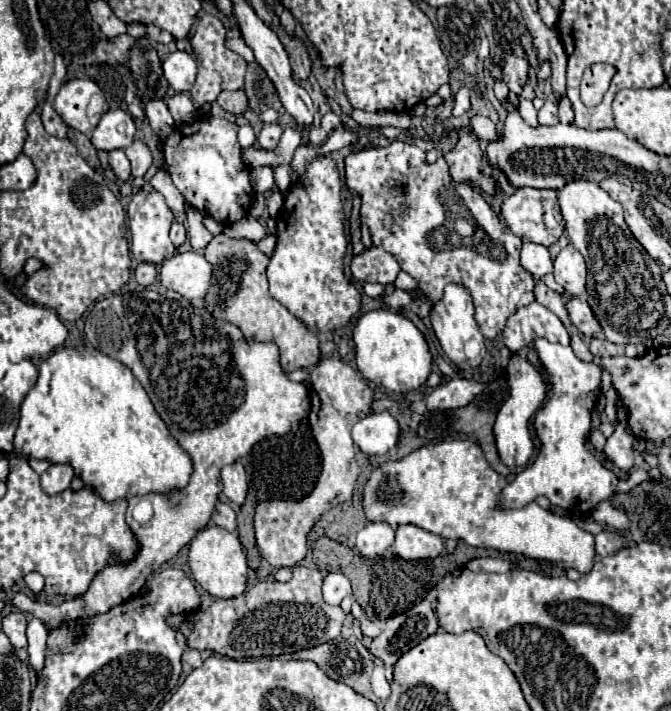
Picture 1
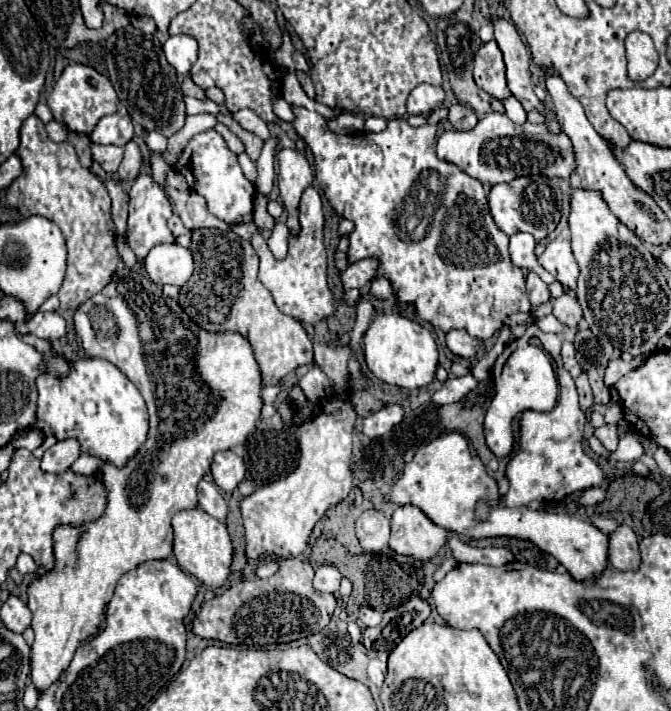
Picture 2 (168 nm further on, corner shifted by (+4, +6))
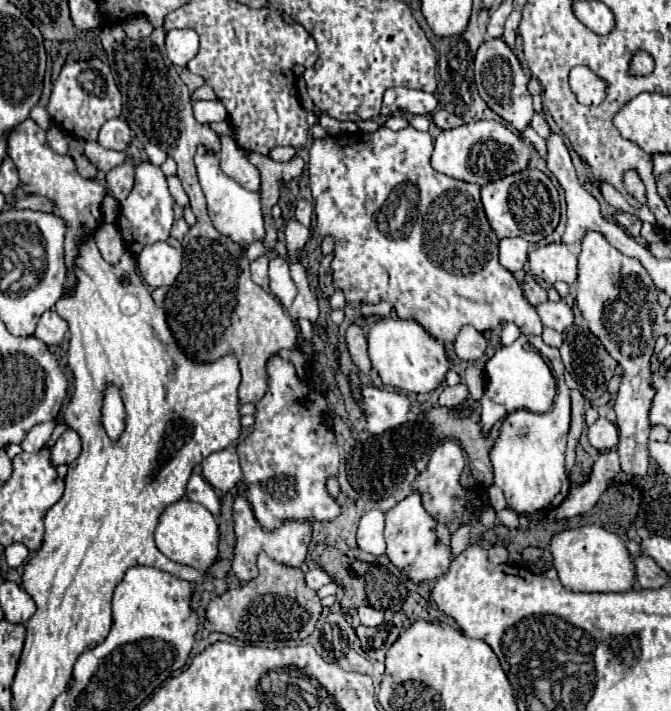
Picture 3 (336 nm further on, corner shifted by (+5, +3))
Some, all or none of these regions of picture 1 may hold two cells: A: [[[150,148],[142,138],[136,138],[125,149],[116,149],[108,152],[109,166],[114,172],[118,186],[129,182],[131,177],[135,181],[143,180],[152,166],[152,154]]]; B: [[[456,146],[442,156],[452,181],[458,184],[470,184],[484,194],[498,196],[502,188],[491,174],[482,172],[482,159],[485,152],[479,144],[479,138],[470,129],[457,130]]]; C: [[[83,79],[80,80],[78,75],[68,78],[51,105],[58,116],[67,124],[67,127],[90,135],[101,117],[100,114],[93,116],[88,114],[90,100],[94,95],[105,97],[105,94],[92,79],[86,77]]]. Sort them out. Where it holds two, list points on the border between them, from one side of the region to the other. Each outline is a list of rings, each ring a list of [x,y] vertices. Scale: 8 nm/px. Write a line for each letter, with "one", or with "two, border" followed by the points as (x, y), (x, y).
A: two, border (124, 149), (123, 151), (130, 165), (131, 176)
B: one
C: one

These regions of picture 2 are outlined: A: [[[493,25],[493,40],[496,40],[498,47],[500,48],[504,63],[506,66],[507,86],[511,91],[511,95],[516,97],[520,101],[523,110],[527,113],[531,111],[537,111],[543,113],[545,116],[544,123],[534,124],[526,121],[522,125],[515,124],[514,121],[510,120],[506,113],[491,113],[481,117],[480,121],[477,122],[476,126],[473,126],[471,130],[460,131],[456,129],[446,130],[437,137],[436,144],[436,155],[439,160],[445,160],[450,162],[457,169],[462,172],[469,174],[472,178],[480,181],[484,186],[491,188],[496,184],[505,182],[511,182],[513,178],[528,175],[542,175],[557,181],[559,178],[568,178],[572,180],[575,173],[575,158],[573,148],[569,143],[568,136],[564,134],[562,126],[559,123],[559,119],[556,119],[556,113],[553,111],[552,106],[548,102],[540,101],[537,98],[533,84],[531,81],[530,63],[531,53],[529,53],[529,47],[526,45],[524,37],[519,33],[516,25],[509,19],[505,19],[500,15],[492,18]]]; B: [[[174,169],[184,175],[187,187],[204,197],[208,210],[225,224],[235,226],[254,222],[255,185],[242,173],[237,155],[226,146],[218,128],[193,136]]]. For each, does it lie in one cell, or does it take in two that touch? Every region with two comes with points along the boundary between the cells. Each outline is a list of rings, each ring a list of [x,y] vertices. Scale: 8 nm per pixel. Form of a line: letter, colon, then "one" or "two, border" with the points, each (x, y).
A: two, border (544, 123), (544, 127), (549, 133), (557, 135), (563, 131)
B: one

